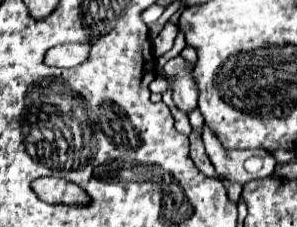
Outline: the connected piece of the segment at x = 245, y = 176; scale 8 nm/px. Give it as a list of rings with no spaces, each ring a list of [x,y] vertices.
[[[206,126],[202,140],[216,172],[226,182],[246,184],[256,178],[266,178],[274,172],[276,162],[266,150],[224,150]]]

